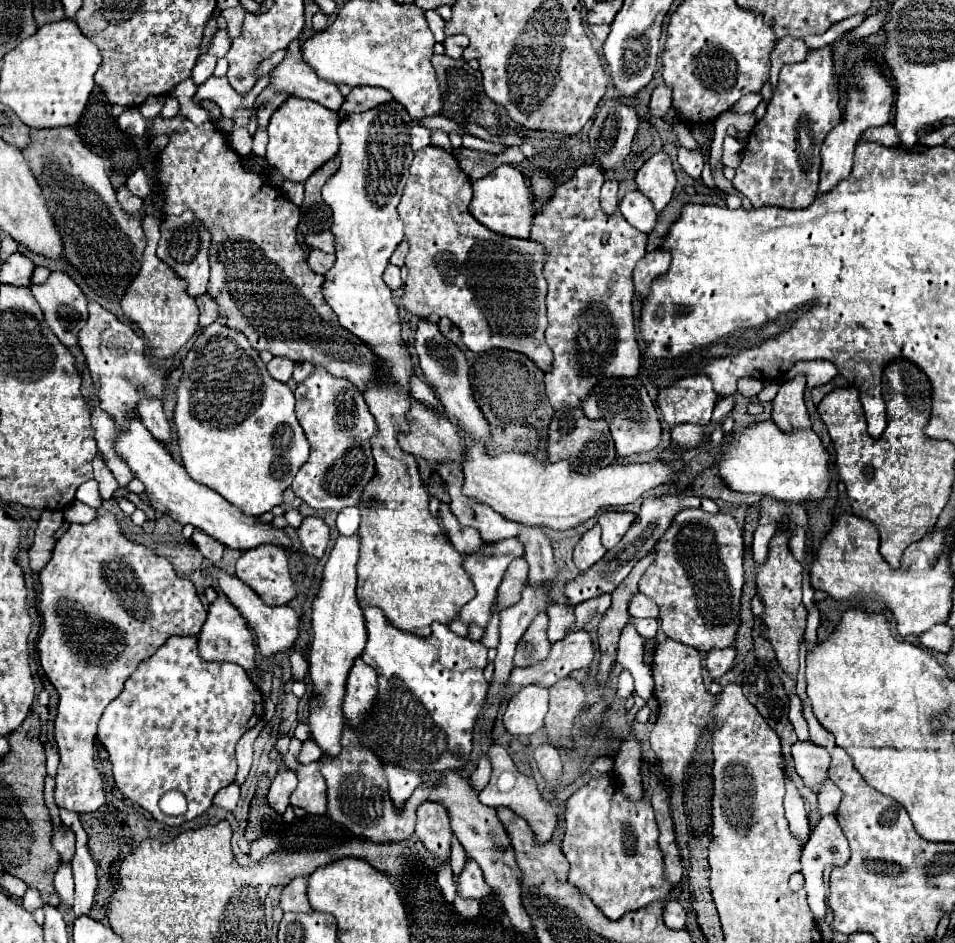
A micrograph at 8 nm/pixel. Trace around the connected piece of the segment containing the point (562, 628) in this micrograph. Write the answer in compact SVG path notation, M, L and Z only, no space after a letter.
M550 606L550 610L546 614L548 614L548 630L546 630L548 640L556 642L556 640L564 638L570 624L574 622L572 608L568 608L568 606Z

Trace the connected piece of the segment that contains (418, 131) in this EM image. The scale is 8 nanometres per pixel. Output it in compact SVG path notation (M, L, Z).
M412 126L410 130L410 144L412 144L412 150L420 150L424 146L430 144L430 130L424 128L424 126Z

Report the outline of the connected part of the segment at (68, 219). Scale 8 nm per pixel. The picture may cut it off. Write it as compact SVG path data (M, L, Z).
M72 126L66 128L44 128L44 130L30 130L32 142L28 148L22 150L24 158L28 160L42 194L46 198L48 210L54 216L56 230L64 244L64 256L68 264L72 264L82 276L86 286L100 298L106 298L110 302L116 302L124 296L130 282L136 278L140 266L142 266L142 254L146 248L146 238L142 232L142 220L136 216L126 216L122 208L116 202L116 192L110 184L110 178L104 170L104 160L90 152L78 138L76 130Z

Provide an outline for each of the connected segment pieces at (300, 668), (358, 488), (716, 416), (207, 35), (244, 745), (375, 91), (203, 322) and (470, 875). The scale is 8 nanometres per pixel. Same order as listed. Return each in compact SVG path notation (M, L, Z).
M294 652L290 656L290 662L292 662L292 676L294 676L294 680L304 680L304 676L308 674L308 662L304 660L304 656L300 652Z
M314 368L314 372L298 384L294 396L298 422L310 442L310 458L292 482L294 494L314 510L340 512L348 506L358 506L364 486L376 476L370 446L370 438L376 434L376 422L362 392L352 382L334 378L324 368Z
M728 396L728 398L724 398L724 400L720 400L720 402L714 406L712 424L718 424L718 422L722 422L722 420L726 418L726 414L732 410L732 406L734 406L734 402L732 402L732 398L730 398L730 396Z
M216 9L214 14L210 16L206 28L204 30L204 36L202 39L202 44L200 46L200 55L206 54L208 50L208 44L210 44L210 40L212 40L212 36L218 31L217 25L217 16L220 14L220 10Z
M258 722L258 726L254 726L252 730L248 730L240 742L236 744L236 760L238 760L238 774L236 774L236 782L244 784L248 772L250 772L250 764L252 764L252 744L256 740L256 736L262 732L264 722Z
M358 86L352 88L352 92L344 98L342 104L342 112L352 114L352 112L366 112L370 108L376 108L380 104L392 102L392 94L388 94L388 90L380 90L380 88L372 88L372 86Z
M208 294L196 298L196 304L200 308L200 326L208 326L218 318L218 306Z
M472 858L466 860L462 872L458 876L454 876L452 880L462 898L484 900L492 892L490 886L484 882L484 874L482 874L480 866L476 862L472 862Z

